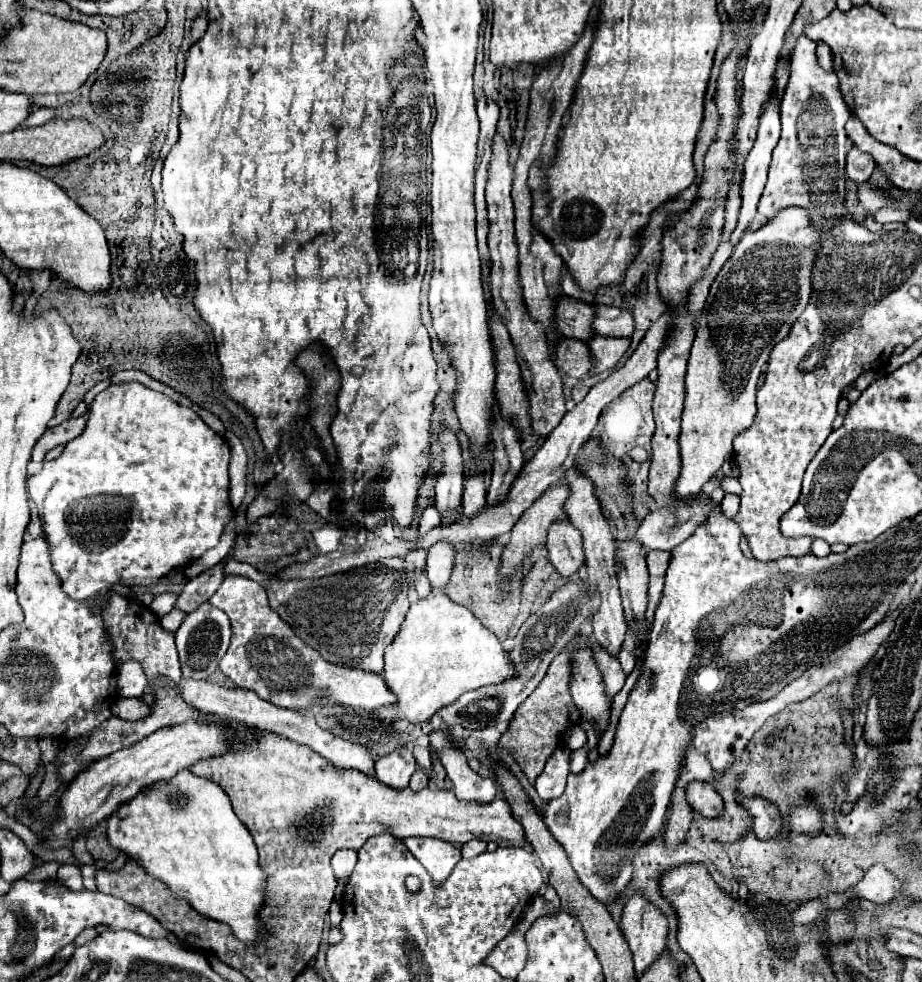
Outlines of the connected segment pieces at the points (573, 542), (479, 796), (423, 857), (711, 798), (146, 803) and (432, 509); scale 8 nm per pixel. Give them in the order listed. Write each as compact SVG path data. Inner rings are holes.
M553 523L547 533L547 559L563 575L571 577L585 563L581 535L569 523Z
M445 731L429 733L429 745L437 753L439 761L443 763L443 767L453 783L453 791L455 791L457 799L481 801L481 803L495 799L495 793L497 793L495 781L481 777L479 773L475 773L469 767L463 749L457 747L457 743L453 741L453 737L449 733L445 733Z
M409 837L403 839L403 843L415 855L415 859L419 859L421 865L431 873L437 885L441 885L449 877L455 863L461 859L461 851L455 845L445 843L443 839Z
M689 781L685 787L685 797L689 807L705 817L719 817L723 813L723 801L713 783Z
M189 769L179 771L169 781L153 783L139 791L133 801L123 803L123 809L117 809L117 813L107 819L107 837L115 849L125 851L131 859L139 859L149 875L161 879L177 897L189 901L199 913L231 925L237 939L251 943L259 937L257 911L265 899L265 873L257 863L253 837L243 827L227 793L217 783L193 775Z
M431 503L431 505L423 511L423 515L421 515L421 525L437 525L439 521L441 521L441 513L439 513L437 505Z

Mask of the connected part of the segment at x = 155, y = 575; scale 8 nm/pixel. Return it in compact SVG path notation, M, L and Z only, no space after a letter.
M135 381L109 385L107 389L103 389L95 397L95 401L87 407L85 431L79 437L75 437L73 441L69 441L57 459L45 461L43 469L35 477L29 477L29 481L27 481L29 497L39 509L45 539L51 547L53 569L57 571L65 593L71 599L83 601L83 599L97 595L97 591L101 591L105 587L109 589L115 583L153 585L163 575L171 573L177 567L185 567L187 563L199 559L205 551L213 549L219 543L219 539L221 539L221 535L233 515L233 509L229 505L229 457L231 457L231 453L229 453L227 441L219 433L215 433L209 425L205 425L205 421L191 407L183 407L183 405L175 403L173 399L169 399L167 395L157 393L141 383L135 383Z

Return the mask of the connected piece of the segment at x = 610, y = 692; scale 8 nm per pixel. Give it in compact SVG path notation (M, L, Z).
M601 645L593 647L593 657L595 657L597 667L601 669L601 679L603 679L603 685L605 685L605 695L609 699L613 699L623 689L627 673L623 671L619 659L609 655Z

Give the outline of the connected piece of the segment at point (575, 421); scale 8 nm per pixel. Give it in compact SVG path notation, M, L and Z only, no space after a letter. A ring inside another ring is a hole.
M663 315L661 319L657 319L657 323L651 323L649 331L641 339L641 343L637 345L633 355L625 361L625 365L621 369L617 369L615 373L611 373L605 381L601 381L595 387L591 387L587 397L581 403L573 405L571 411L565 413L563 421L543 441L543 445L537 449L537 453L523 465L523 469L519 471L519 475L515 477L515 481L511 483L507 495L501 501L497 501L493 505L483 505L483 509L479 509L473 515L465 515L463 511L459 511L455 521L439 523L431 531L427 531L421 539L417 537L413 543L409 543L411 545L409 551L413 551L413 549L429 551L437 541L447 541L447 543L453 543L455 547L461 547L465 543L487 543L487 541L491 541L495 537L501 537L503 533L509 533L513 529L513 525L517 523L517 519L523 515L523 511L529 509L529 505L533 501L537 501L547 491L547 487L551 483L557 483L557 479L561 479L575 465L579 449L585 443L585 439L589 439L589 433L597 425L597 419L599 419L601 411L613 399L617 399L625 389L629 389L637 381L645 379L657 367L657 347L661 347L661 339L665 337L665 319L669 319L669 315Z

